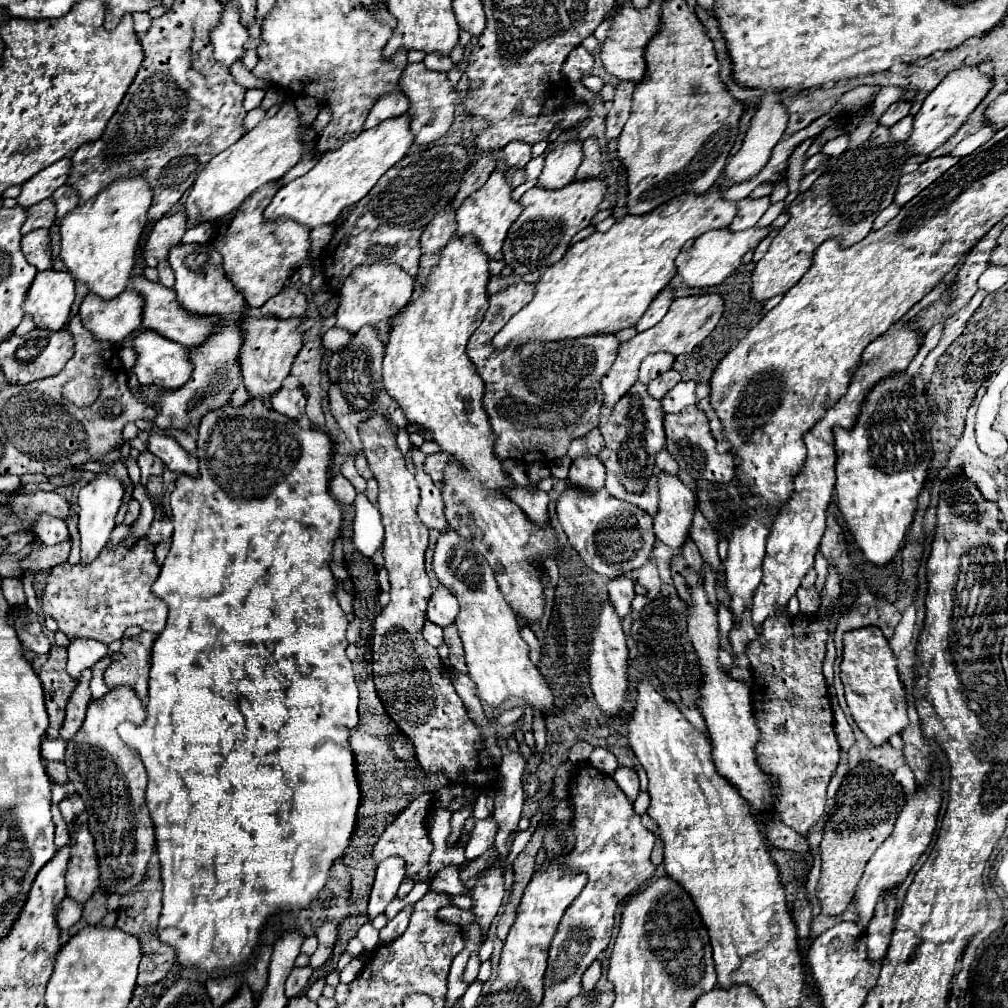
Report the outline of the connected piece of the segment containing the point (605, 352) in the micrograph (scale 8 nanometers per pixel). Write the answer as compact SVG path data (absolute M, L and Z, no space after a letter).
M526 282L512 284L490 296L490 306L478 330L470 336L466 354L486 386L482 402L496 434L496 456L518 462L552 462L566 456L574 438L586 436L598 426L602 408L600 380L614 363L620 342L615 336L582 336L552 344L524 344L524 348L498 352L492 348L492 336L528 300L532 300L532 284Z

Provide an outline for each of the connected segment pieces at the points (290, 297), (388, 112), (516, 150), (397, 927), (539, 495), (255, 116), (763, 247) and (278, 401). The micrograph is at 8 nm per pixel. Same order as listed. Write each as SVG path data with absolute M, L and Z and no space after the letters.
M284 290L276 296L272 296L262 308L262 316L274 316L278 320L288 320L288 318L304 318L306 316L306 306L308 300L302 292L298 290Z
M402 92L400 94L386 94L386 96L382 96L374 104L374 108L372 108L372 112L370 112L368 120L366 120L366 128L374 128L374 126L378 126L380 122L384 122L388 118L406 114L408 106L410 106L410 102L408 102L408 98Z
M512 142L504 146L504 160L508 168L518 168L522 170L530 160L532 160L532 146L524 144L524 142Z
M408 904L404 910L400 910L382 930L380 930L380 942L386 944L390 942L392 938L398 938L406 926L408 926L408 920L410 920L410 912L412 912L412 904Z
M514 486L508 490L508 498L514 500L534 522L546 522L548 520L548 494L542 490L530 492L522 486Z
M254 108L254 110L250 110L250 112L246 114L246 118L244 118L244 130L246 130L246 132L252 130L264 116L266 116L266 112L264 112L262 108Z
M781 228L774 229L766 238L764 238L760 244L755 248L752 262L757 263L767 253L769 246L774 238L778 235Z
M282 388L282 392L272 396L270 402L272 402L276 412L284 414L290 420L298 420L300 414L306 412L306 396L300 388L294 388L294 390Z

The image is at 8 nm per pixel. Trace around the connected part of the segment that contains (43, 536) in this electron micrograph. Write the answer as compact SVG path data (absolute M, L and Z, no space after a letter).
M40 516L36 522L34 534L44 542L44 544L60 544L68 538L68 528L60 518L54 516Z

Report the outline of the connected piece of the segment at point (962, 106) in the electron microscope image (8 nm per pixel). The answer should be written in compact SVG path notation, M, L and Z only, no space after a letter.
M960 68L950 72L936 90L932 90L926 100L922 102L920 112L914 116L914 130L910 138L906 140L910 154L922 154L928 156L936 148L940 148L944 142L948 142L968 120L968 116L976 110L976 106L982 102L982 98L992 88L992 80L988 74L980 74L978 68Z

